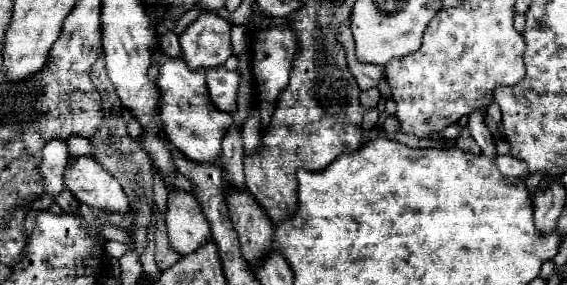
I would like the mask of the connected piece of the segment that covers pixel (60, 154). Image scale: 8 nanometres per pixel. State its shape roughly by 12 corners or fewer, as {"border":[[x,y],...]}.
{"border":[[63,140],[43,148],[39,172],[45,190],[25,210],[47,210],[63,190],[61,170],[69,156]]}

